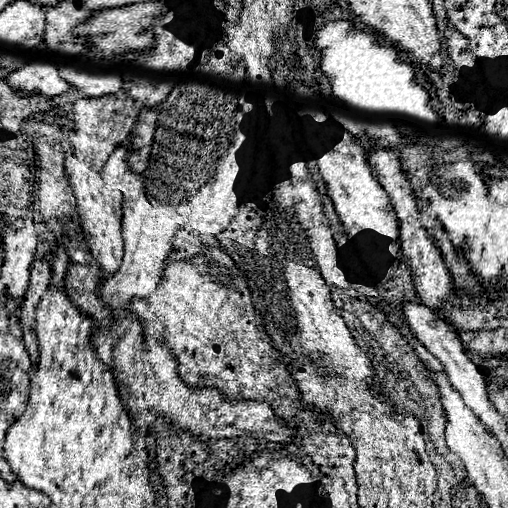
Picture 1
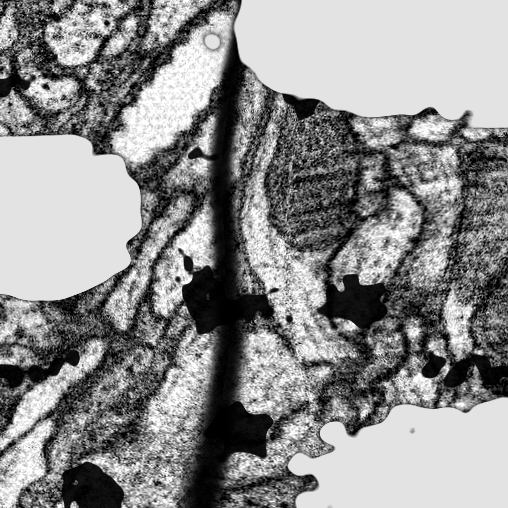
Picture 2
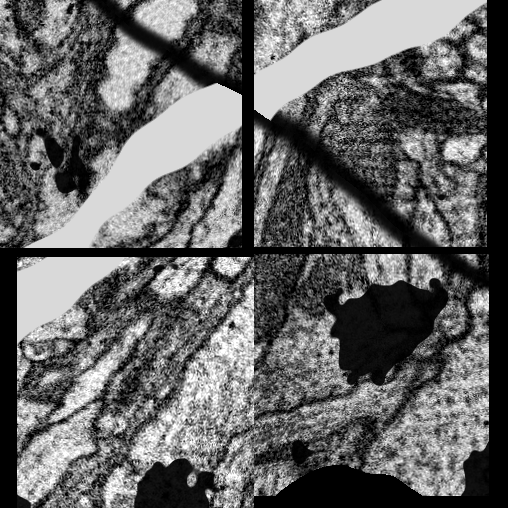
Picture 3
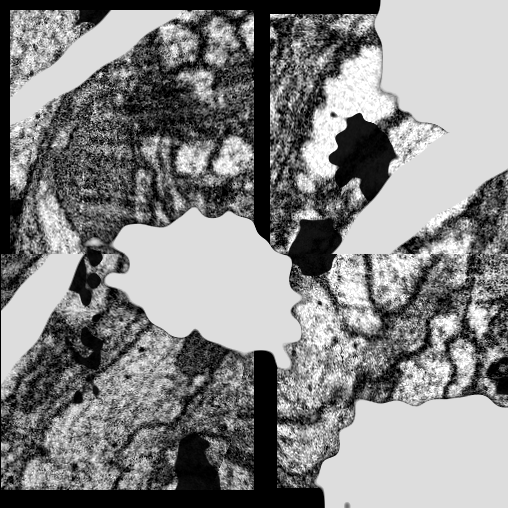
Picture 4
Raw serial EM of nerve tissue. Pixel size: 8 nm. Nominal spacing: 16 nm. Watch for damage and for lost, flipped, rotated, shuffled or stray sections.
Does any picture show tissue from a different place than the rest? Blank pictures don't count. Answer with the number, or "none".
none

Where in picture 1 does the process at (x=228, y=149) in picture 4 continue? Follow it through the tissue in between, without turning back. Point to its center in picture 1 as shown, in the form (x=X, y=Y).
(x=39, y=78)

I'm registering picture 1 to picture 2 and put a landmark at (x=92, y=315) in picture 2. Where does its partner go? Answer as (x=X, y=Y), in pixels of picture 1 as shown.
(x=464, y=303)

